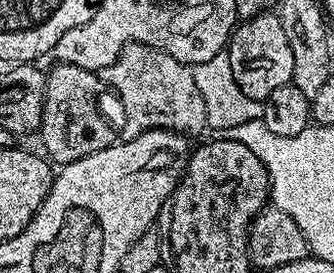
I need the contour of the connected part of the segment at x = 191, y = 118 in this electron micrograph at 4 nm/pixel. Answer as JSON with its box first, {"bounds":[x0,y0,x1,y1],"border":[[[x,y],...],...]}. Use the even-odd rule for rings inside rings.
{"bounds":[104,45,207,135],"border":[[[126,45],[116,63],[104,70],[104,81],[118,92],[122,100],[127,134],[171,129],[173,133],[191,135],[207,128],[204,99],[196,87],[191,66],[172,59],[172,55],[164,51],[147,45]]]}

